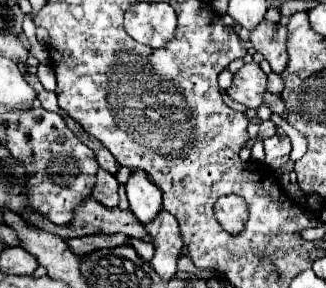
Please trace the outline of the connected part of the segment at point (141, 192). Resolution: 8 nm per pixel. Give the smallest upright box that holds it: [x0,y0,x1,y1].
[126,170,162,222]

